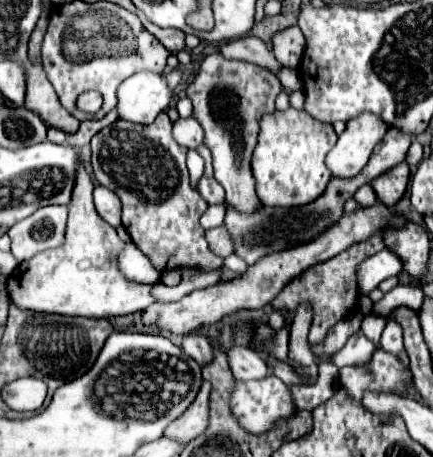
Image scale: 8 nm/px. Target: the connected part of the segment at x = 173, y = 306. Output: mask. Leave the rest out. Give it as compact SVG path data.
M377 203L373 207L363 207L363 209L355 211L355 213L345 213L341 217L341 221L337 225L333 225L333 229L325 231L317 239L313 239L313 241L309 241L305 245L293 247L293 249L285 249L285 251L267 255L265 259L259 259L255 265L251 265L245 275L241 275L241 277L237 277L233 281L217 283L217 285L211 285L207 289L197 289L197 291L185 295L183 299L179 299L175 303L153 303L151 307L147 307L141 313L141 321L145 325L165 329L165 331L169 331L173 335L189 335L189 333L197 331L199 327L203 327L203 325L217 323L223 315L231 315L231 313L237 313L241 309L261 309L263 305L269 305L277 297L277 293L285 287L285 283L289 283L301 271L335 257L337 253L341 253L349 245L371 237L373 233L385 229L387 225L401 227L403 223L405 223L403 215L391 213L383 203Z

